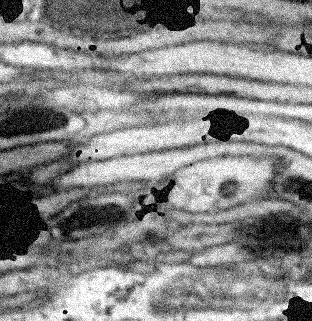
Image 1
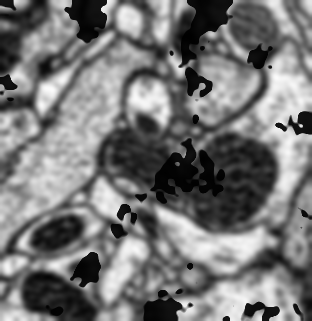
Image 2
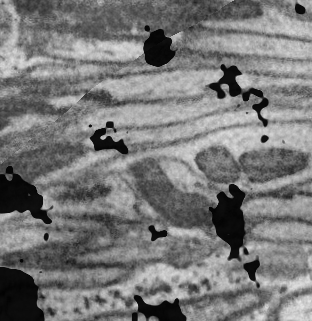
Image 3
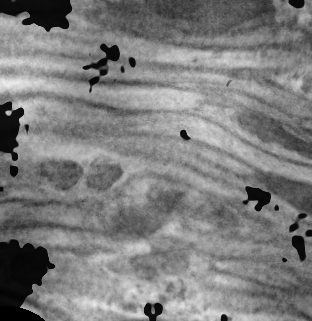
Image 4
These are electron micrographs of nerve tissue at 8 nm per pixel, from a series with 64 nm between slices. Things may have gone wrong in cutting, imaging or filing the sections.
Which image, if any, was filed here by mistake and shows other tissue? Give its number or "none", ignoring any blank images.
2

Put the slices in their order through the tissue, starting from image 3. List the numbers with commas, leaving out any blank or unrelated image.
3, 4, 1

